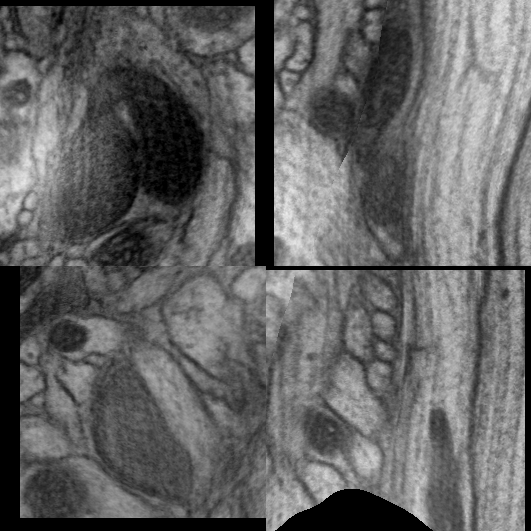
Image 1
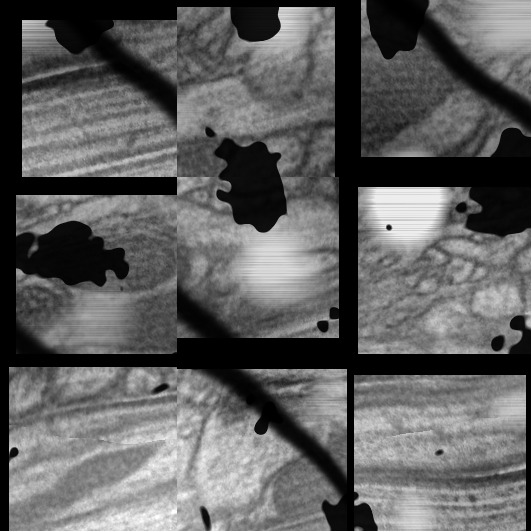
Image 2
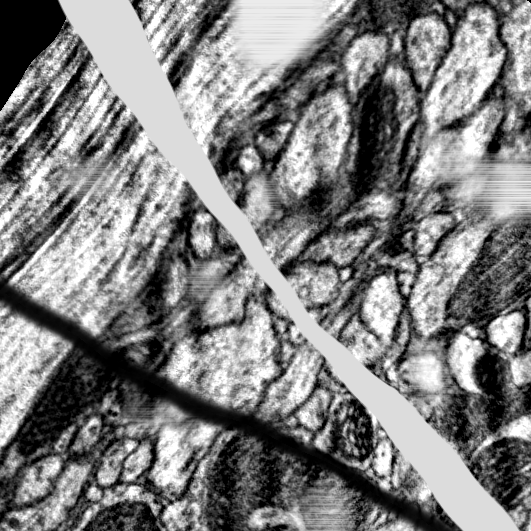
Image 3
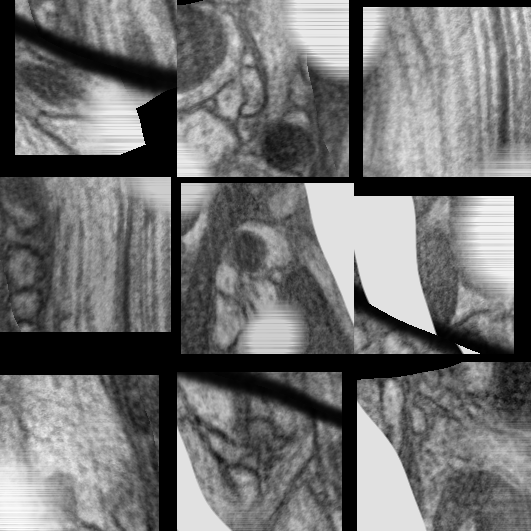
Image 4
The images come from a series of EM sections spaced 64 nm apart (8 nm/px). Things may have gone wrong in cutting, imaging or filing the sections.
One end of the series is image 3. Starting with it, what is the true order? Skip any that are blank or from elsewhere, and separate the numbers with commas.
3, 4, 1, 2

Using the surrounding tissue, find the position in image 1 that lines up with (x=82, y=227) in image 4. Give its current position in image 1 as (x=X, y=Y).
(x=428, y=278)

